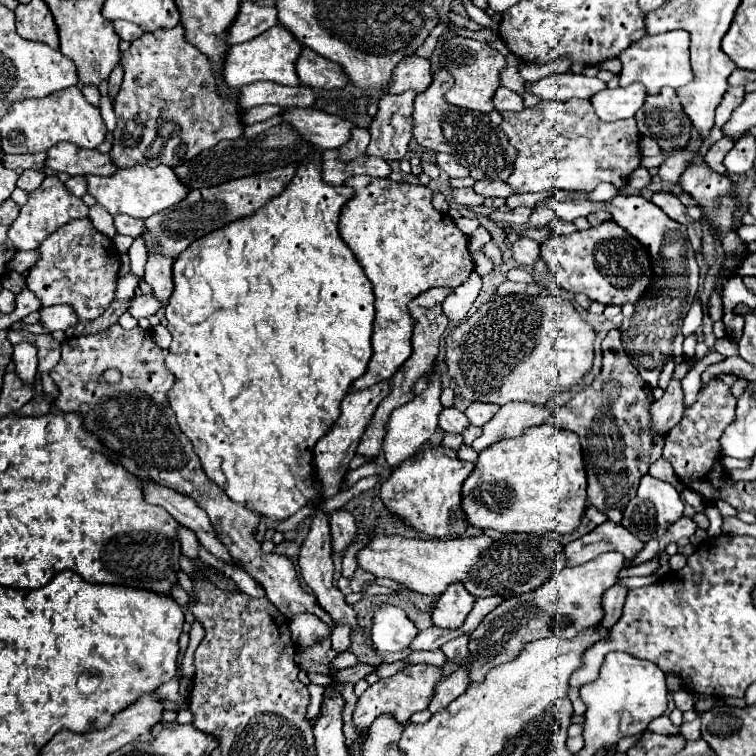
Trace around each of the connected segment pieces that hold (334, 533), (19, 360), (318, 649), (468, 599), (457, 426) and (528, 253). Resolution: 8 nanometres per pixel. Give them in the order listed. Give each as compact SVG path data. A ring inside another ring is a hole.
M333 510L329 518L329 528L333 552L343 552L357 536L355 518L347 510Z
M19 342L13 346L15 372L25 382L33 382L37 374L37 346L31 342Z
M323 638L321 642L313 644L313 646L307 646L307 648L297 648L297 654L295 654L295 662L301 670L305 672L319 672L319 674L335 674L337 670L333 670L329 664L333 662L333 658L337 658L339 652L333 650L331 646L331 640L329 638Z
M461 584L449 586L449 590L445 590L439 596L435 612L431 614L433 626L457 630L465 622L465 616L471 612L473 602L475 602L475 598L471 594L467 594Z
M445 408L439 416L439 426L445 430L445 432L451 432L451 434L461 434L467 426L469 426L469 420L463 412L459 412L457 408Z
M517 238L513 242L513 258L517 260L519 266L523 266L525 270L531 270L535 260L539 258L539 244L531 238Z

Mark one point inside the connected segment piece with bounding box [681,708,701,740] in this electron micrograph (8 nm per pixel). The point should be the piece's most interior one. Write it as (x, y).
(691, 730)

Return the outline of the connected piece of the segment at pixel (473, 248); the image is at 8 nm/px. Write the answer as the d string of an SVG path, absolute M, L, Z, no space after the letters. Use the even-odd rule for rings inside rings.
M479 226L473 234L468 236L468 249L471 252L481 251L481 248L491 239L491 234L483 226Z

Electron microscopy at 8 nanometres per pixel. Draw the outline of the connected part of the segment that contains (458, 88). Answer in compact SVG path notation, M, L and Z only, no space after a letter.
M453 36L445 40L443 44L443 54L441 54L441 66L449 70L455 78L453 88L445 94L445 100L453 106L477 110L477 112L493 112L493 94L499 88L499 76L501 70L507 66L505 56L501 56L497 50L487 46L485 42L473 40L473 38L463 38L463 36Z

